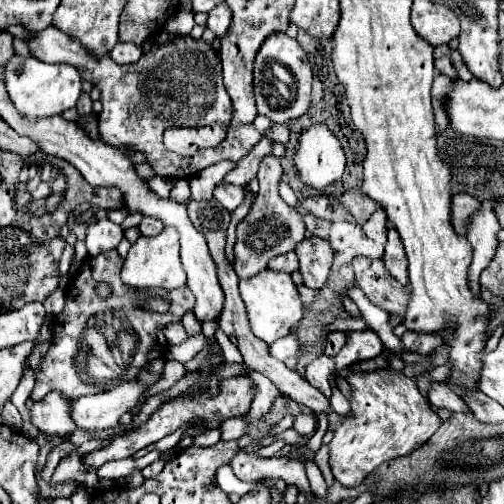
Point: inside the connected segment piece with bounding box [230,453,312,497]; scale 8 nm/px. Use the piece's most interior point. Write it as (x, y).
(247, 467)

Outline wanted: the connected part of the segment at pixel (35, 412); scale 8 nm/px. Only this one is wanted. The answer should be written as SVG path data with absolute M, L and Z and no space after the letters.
M56 391L46 395L42 403L34 403L30 409L30 421L32 425L46 435L68 435L76 427L70 423L70 403L62 399Z

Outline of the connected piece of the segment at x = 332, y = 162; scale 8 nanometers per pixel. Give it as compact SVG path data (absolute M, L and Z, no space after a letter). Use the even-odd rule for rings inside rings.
M312 125L308 131L302 131L294 157L294 167L302 183L324 189L342 177L344 163L342 145L326 125Z

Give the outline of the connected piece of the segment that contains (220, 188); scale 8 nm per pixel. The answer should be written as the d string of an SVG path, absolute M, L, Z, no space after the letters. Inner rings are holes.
M220 183L214 187L214 199L228 211L234 211L242 203L244 191L242 191L242 187L236 187L230 183Z

